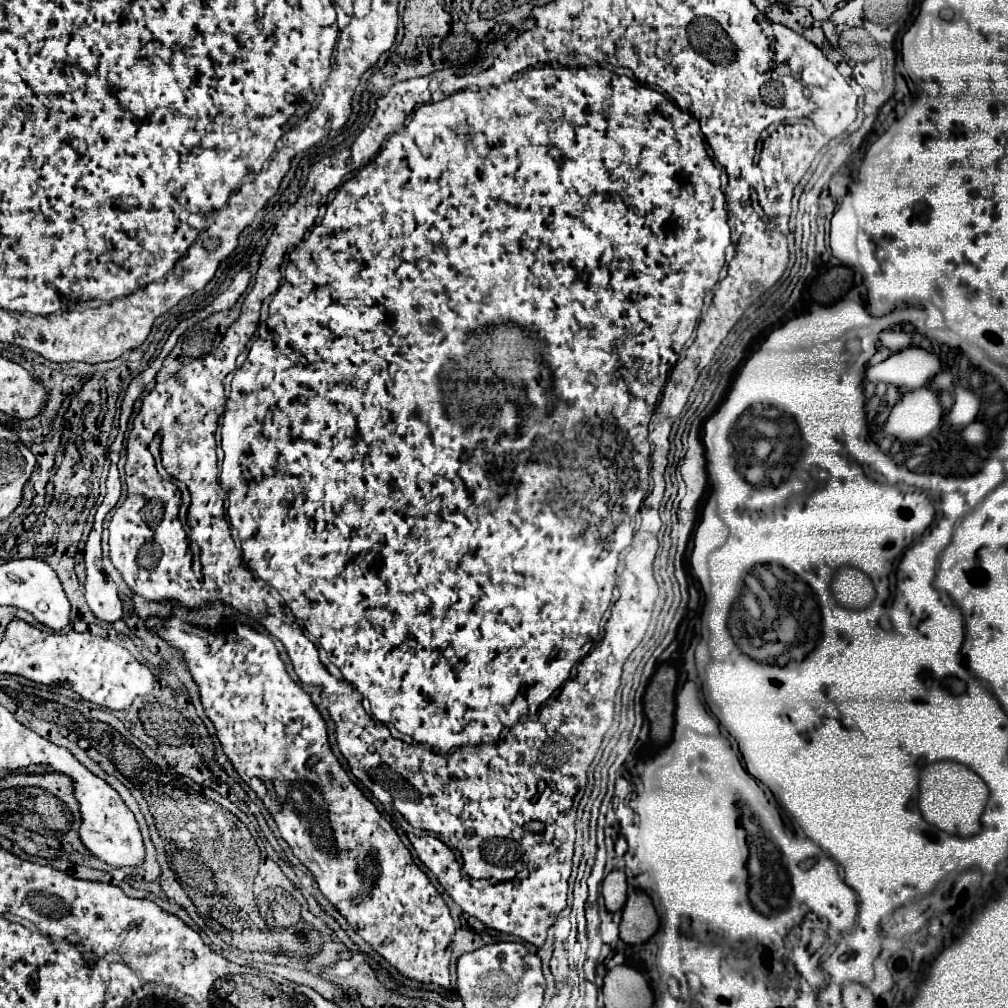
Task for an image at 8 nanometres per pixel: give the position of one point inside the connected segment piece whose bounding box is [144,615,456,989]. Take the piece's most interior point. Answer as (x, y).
(361, 866)

